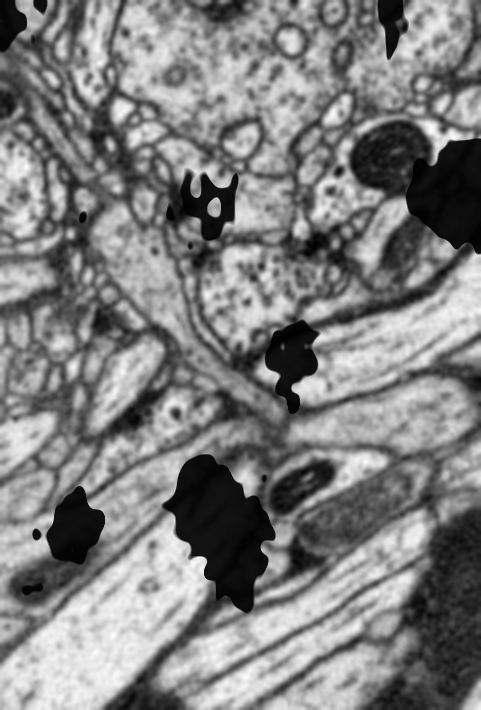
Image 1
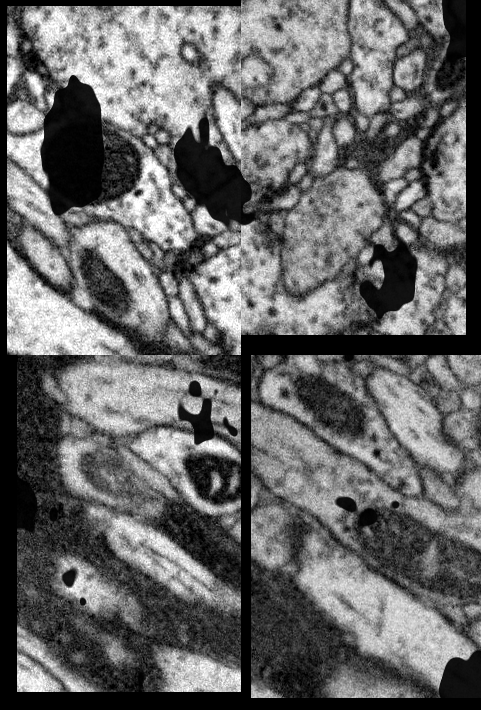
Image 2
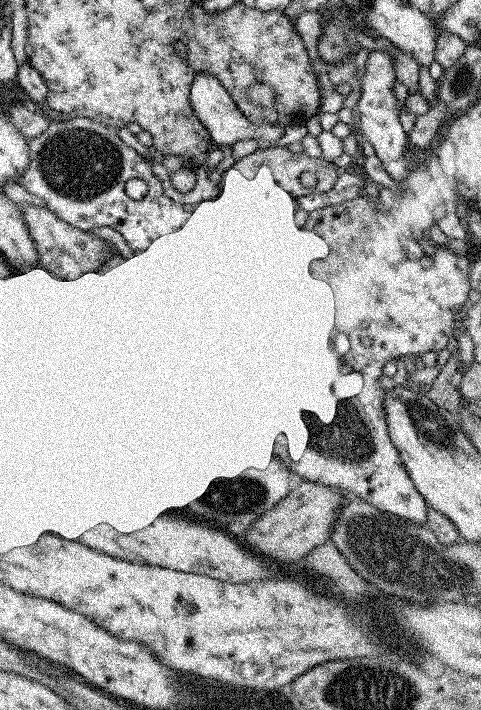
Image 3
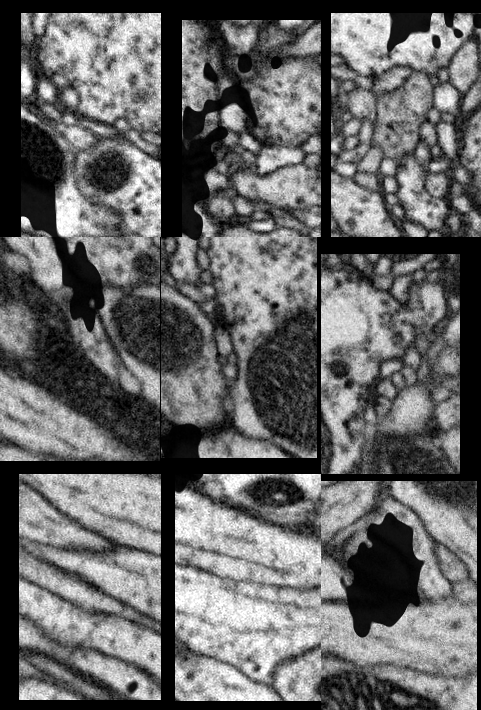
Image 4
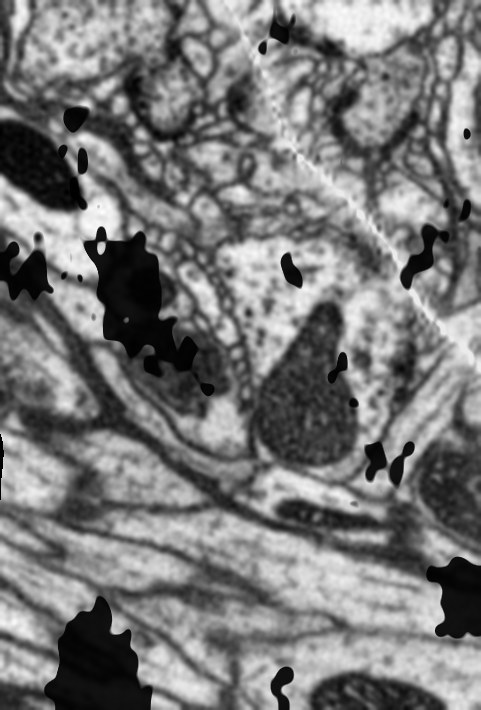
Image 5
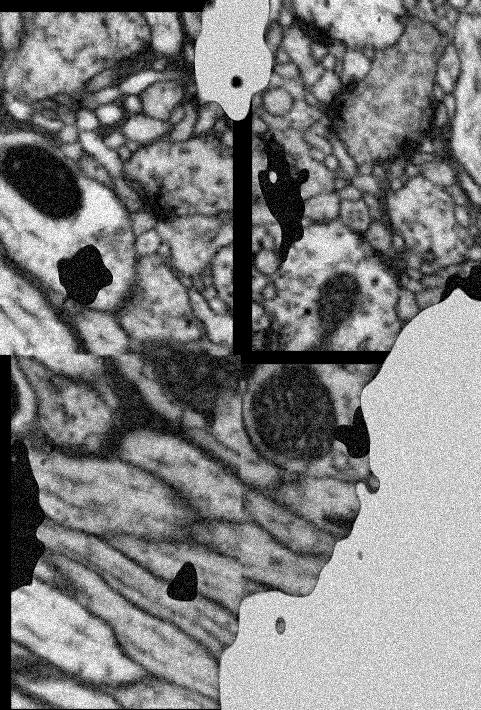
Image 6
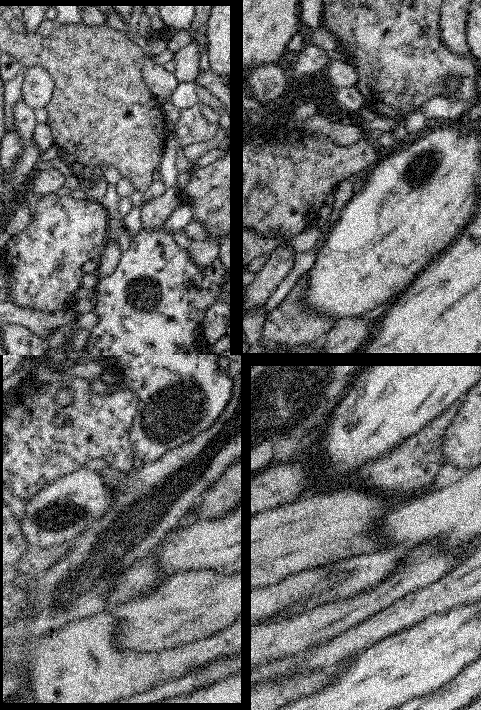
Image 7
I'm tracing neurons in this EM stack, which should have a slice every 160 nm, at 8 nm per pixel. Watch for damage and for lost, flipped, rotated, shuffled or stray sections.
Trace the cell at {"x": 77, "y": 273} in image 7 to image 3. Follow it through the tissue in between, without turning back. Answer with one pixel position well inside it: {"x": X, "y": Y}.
{"x": 379, "y": 110}

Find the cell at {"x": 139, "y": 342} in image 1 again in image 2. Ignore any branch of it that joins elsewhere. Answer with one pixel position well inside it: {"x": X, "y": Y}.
{"x": 412, "y": 416}

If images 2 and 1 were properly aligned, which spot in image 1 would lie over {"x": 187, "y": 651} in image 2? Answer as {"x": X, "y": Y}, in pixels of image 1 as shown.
{"x": 310, "y": 669}

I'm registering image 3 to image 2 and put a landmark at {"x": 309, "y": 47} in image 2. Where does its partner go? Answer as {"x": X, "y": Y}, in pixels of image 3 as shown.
{"x": 318, "y": 72}

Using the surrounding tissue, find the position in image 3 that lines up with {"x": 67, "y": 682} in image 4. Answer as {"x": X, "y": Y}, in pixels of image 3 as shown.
{"x": 55, "y": 688}

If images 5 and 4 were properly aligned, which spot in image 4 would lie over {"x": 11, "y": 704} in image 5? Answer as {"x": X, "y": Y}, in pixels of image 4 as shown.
{"x": 25, "y": 686}

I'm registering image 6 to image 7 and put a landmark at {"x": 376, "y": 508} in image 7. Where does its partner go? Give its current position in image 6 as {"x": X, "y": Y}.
{"x": 125, "y": 496}

